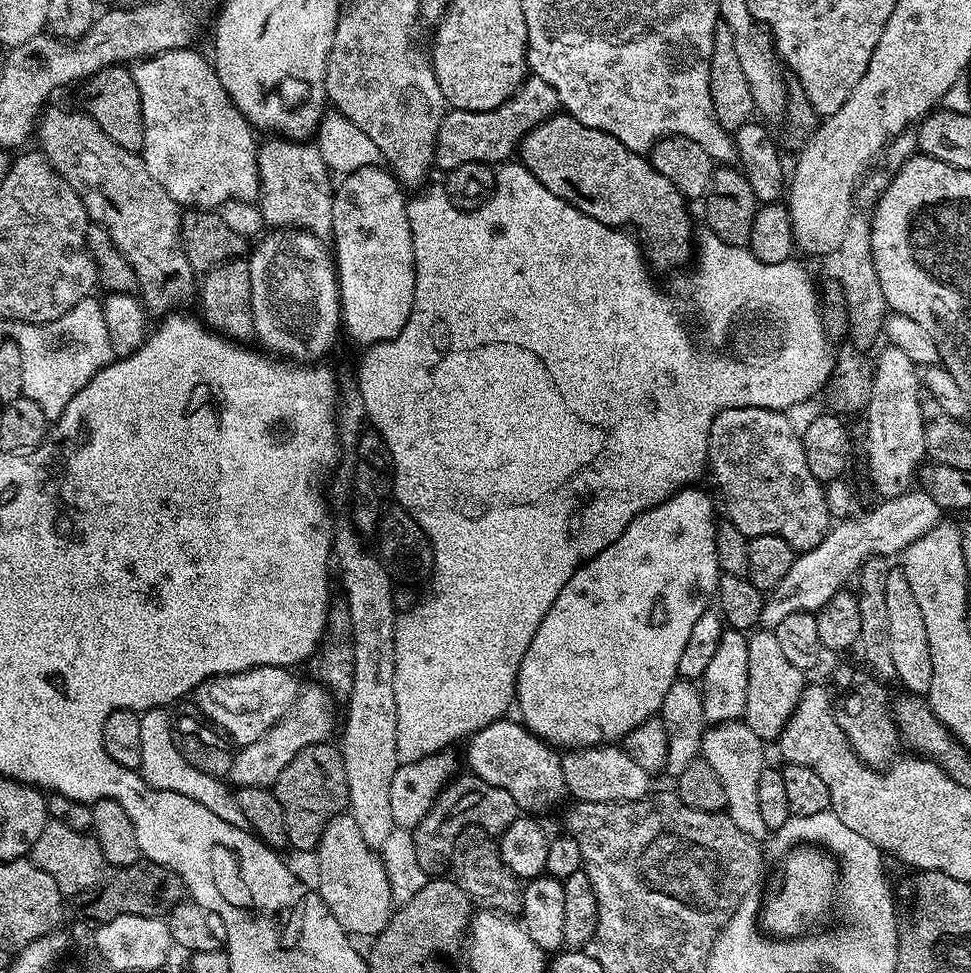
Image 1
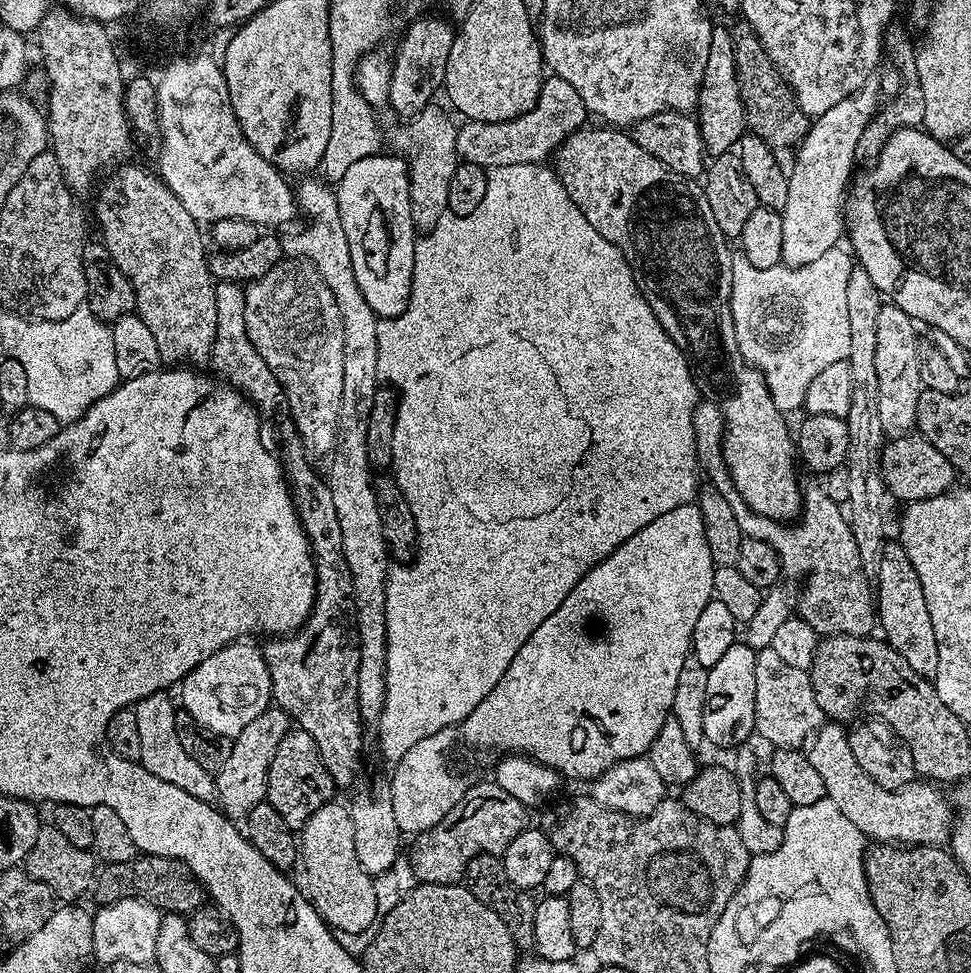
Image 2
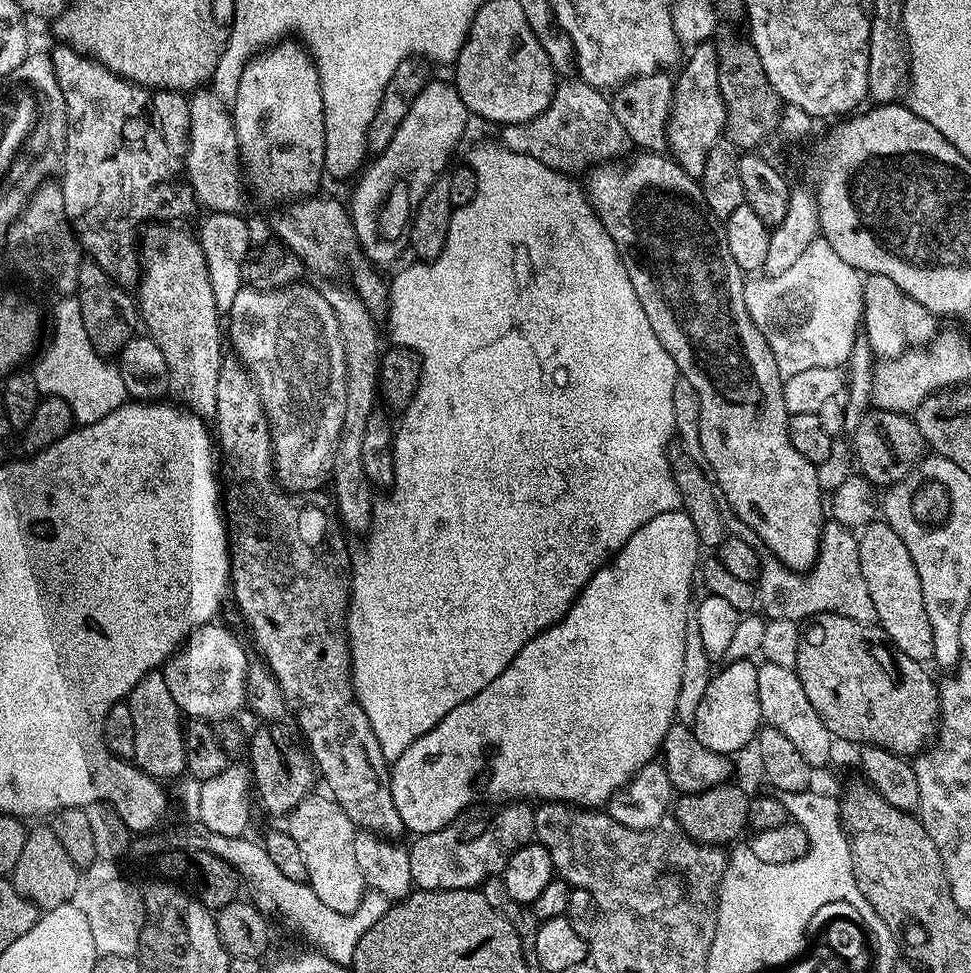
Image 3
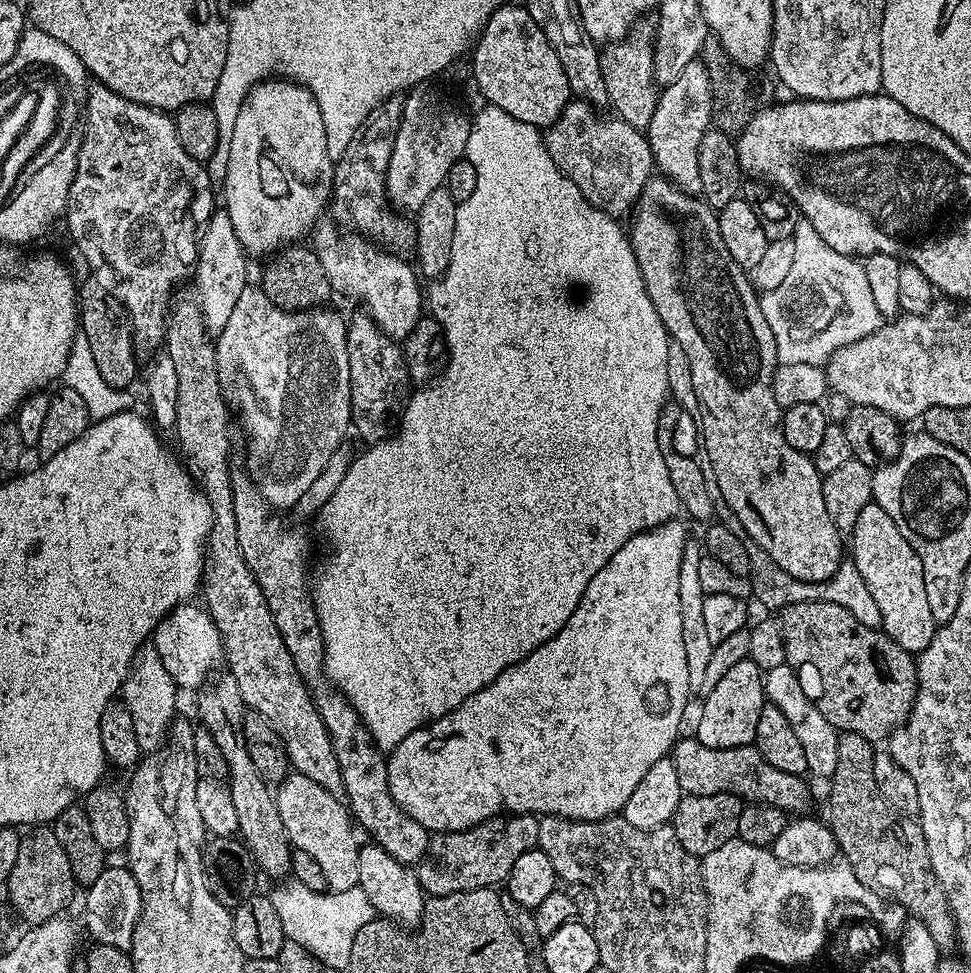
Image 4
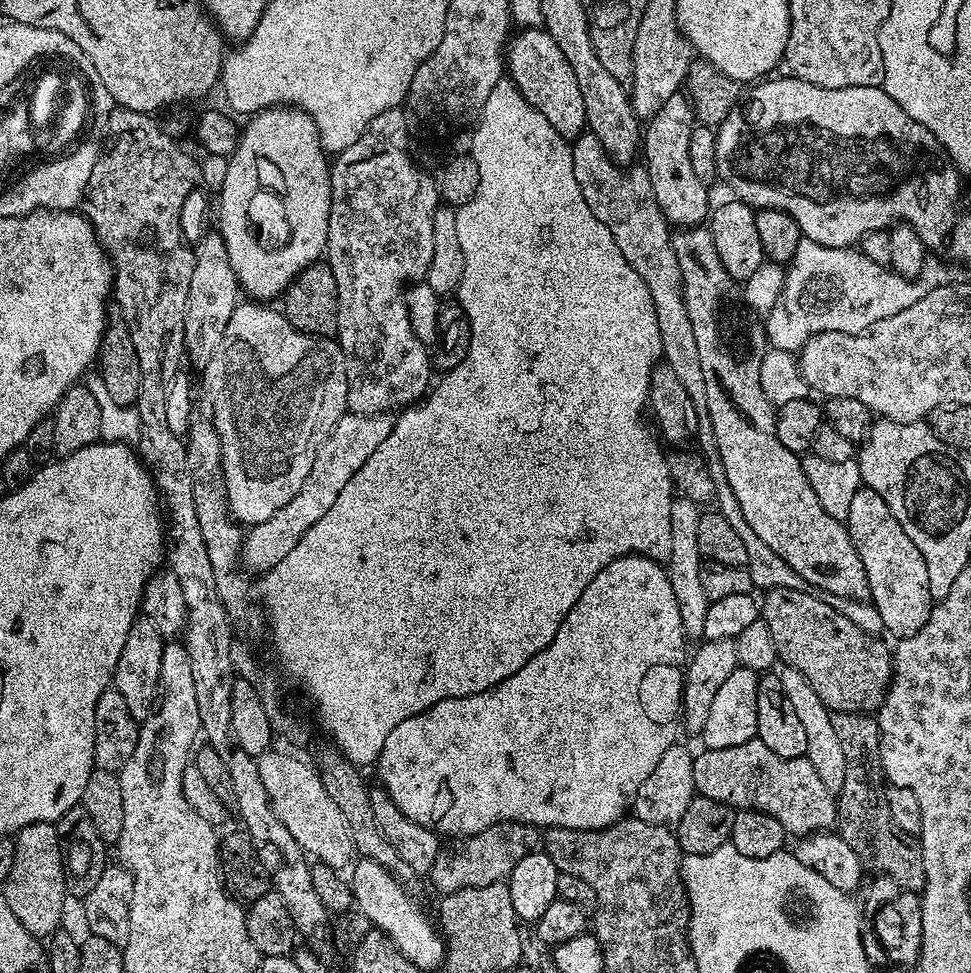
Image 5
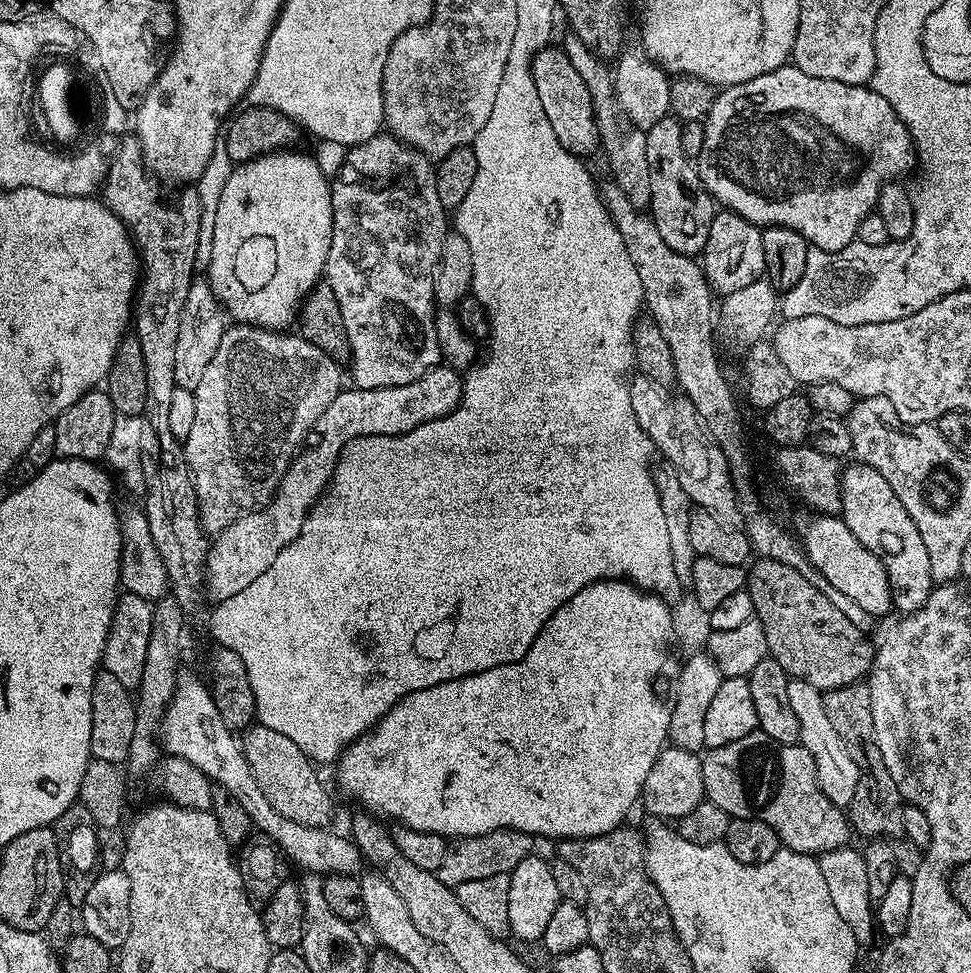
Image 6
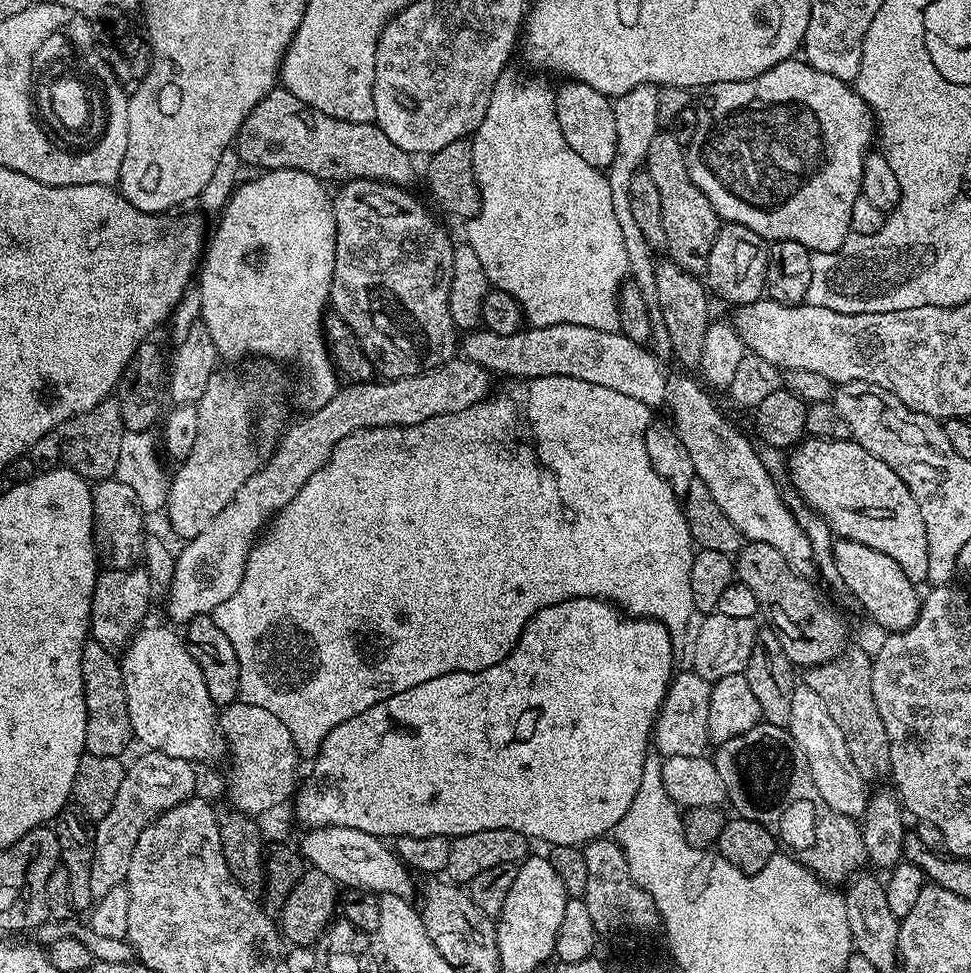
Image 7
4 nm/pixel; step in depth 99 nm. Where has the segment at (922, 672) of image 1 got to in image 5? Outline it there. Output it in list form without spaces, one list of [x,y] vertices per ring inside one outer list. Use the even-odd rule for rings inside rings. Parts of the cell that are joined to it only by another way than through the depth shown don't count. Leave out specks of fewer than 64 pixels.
[[[863,486],[858,494],[854,494],[846,527],[866,570],[870,603],[876,607],[878,614],[882,614],[879,627],[888,631],[892,638],[918,634],[918,630],[926,626],[934,603],[930,594],[930,578],[926,575],[926,562],[922,562],[918,546],[914,546],[906,530],[898,526],[898,518],[894,518],[886,502],[882,502],[882,494]]]

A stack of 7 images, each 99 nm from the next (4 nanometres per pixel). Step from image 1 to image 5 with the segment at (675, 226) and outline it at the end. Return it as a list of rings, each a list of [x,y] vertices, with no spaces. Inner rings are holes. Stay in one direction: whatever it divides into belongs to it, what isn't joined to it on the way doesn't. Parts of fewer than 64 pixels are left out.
[[[707,227],[686,228],[677,231],[671,239],[678,266],[682,270],[686,314],[690,314],[694,342],[698,342],[698,362],[702,362],[706,418],[712,427],[710,440],[716,443],[720,468],[740,507],[743,527],[754,530],[754,534],[758,534],[758,538],[762,538],[762,542],[766,542],[766,546],[770,546],[770,550],[774,550],[774,554],[778,554],[778,558],[782,558],[782,562],[786,562],[786,566],[790,566],[790,570],[794,570],[794,574],[809,589],[828,596],[839,596],[844,602],[867,601],[866,570],[862,566],[862,558],[858,558],[858,550],[854,550],[847,527],[822,510],[822,502],[818,502],[818,494],[814,494],[810,478],[806,478],[804,473],[801,457],[778,442],[776,408],[768,401],[766,394],[762,394],[760,377],[762,358],[770,347],[765,325],[761,321],[759,324],[756,321],[759,319],[742,303],[741,285],[730,274],[726,274],[726,266],[722,266],[722,258],[718,258],[714,238]]]

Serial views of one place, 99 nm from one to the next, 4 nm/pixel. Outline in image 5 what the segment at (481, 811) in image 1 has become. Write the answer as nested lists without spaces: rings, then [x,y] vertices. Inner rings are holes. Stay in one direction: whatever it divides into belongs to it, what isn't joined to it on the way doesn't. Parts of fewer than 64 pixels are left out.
[[[498,822],[473,836],[452,838],[441,847],[434,866],[430,866],[426,877],[437,888],[437,893],[466,890],[470,886],[490,886],[507,881],[508,876],[526,858],[526,854],[537,851],[541,833],[532,824],[522,822]]]

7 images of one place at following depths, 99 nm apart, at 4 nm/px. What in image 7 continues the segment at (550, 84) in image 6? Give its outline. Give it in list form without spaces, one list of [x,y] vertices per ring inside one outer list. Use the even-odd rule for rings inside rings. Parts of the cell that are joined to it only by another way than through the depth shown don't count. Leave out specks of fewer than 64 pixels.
[[[568,80],[555,89],[556,121],[566,138],[566,146],[590,166],[607,170],[614,162],[614,150],[618,150],[618,129],[614,123],[612,100],[602,95],[594,86],[586,86],[577,80]]]

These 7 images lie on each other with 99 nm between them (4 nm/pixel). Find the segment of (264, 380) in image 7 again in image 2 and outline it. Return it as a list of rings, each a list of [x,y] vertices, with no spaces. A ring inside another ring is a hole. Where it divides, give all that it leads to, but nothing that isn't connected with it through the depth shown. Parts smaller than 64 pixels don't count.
[[[281,258],[262,278],[251,281],[244,289],[246,298],[246,334],[254,342],[254,350],[266,358],[266,366],[274,370],[274,378],[284,388],[287,415],[296,424],[304,447],[313,457],[327,457],[338,434],[338,410],[342,407],[342,318],[330,294],[330,286],[322,282],[318,270],[303,258]]]

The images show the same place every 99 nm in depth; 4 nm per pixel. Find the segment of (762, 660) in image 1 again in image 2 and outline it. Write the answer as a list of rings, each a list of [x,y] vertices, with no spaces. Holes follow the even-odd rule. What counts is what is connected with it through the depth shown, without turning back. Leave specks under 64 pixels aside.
[[[762,648],[754,662],[754,722],[755,735],[769,740],[776,748],[803,749],[825,723],[824,711],[814,698],[814,686],[808,672],[797,670],[772,648]]]

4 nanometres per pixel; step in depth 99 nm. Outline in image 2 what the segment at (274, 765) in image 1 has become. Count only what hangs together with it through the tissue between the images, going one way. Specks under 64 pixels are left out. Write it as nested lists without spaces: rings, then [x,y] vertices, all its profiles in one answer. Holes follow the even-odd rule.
[[[270,706],[254,722],[250,722],[232,741],[230,758],[226,758],[220,772],[215,773],[218,807],[229,820],[243,821],[254,806],[265,803],[268,795],[268,771],[274,760],[278,742],[290,730],[290,717],[281,708]]]

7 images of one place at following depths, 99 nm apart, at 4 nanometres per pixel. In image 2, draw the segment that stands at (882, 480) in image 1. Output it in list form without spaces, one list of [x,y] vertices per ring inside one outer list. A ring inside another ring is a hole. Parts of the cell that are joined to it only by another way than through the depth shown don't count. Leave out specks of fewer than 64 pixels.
[[[894,302],[881,303],[878,310],[878,347],[874,354],[874,367],[878,369],[878,418],[881,433],[892,438],[911,433],[916,428],[918,398],[922,391],[918,358],[921,341],[916,340],[916,328],[918,329],[917,321],[910,314],[906,314],[906,310],[902,310]]]

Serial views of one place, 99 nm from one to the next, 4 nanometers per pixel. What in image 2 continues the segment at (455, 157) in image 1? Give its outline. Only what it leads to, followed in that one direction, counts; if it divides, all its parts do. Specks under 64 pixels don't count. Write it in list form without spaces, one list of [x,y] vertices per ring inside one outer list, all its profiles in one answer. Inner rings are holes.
[[[545,75],[538,102],[524,114],[498,122],[469,120],[456,129],[456,155],[465,164],[477,164],[485,170],[515,164],[539,164],[555,153],[556,147],[571,132],[585,127],[590,113],[578,90],[560,76]]]

